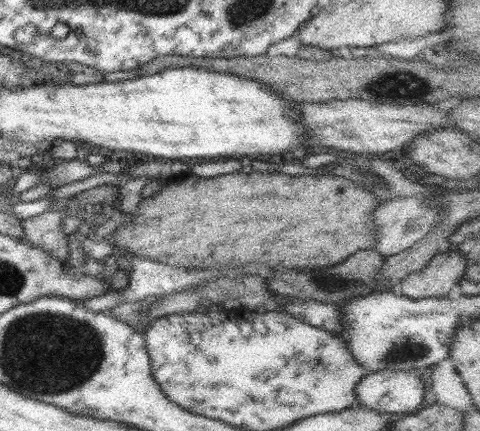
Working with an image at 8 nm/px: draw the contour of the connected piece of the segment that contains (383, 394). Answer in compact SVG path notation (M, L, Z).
M418 368L381 370L368 373L355 386L358 404L376 413L404 413L418 410L424 402L424 383Z

